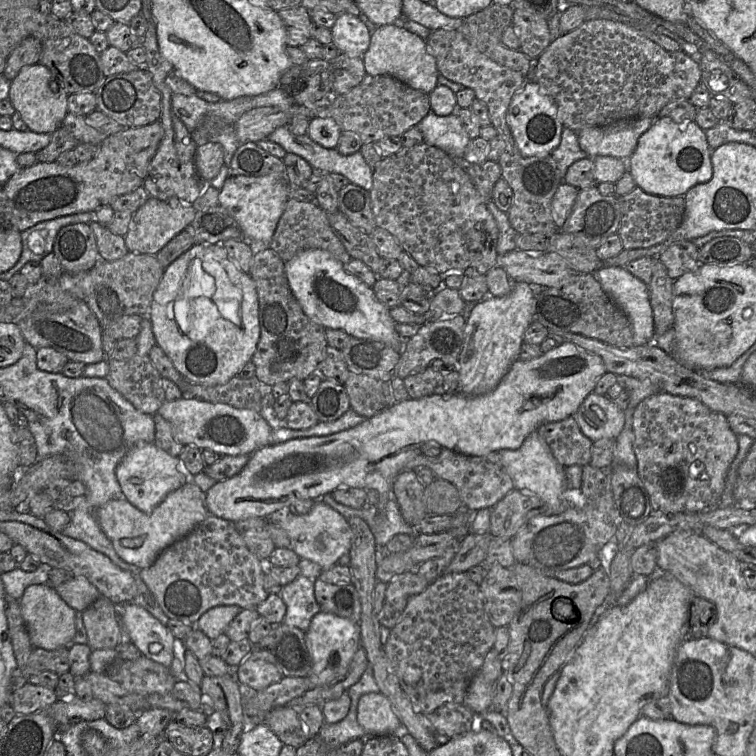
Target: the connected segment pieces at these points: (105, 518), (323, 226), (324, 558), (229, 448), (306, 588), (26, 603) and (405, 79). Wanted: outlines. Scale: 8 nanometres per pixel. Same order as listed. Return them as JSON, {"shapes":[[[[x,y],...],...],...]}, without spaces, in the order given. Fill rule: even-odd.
{"shapes":[[[[191,480],[169,493],[151,514],[140,511],[126,498],[110,500],[96,510],[96,520],[119,557],[141,570],[151,567],[164,550],[190,534],[208,515],[205,493]]],[[[294,198],[287,200],[285,210],[268,247],[275,251],[284,262],[289,261],[298,253],[310,249],[326,250],[343,264],[351,260],[346,248],[330,227],[327,212],[316,202],[303,202]]],[[[317,500],[312,509],[303,515],[294,515],[288,508],[282,508],[268,518],[278,524],[289,536],[292,549],[300,559],[305,559],[320,569],[327,569],[337,564],[338,560],[350,552],[352,546],[352,530],[348,520],[338,511]]],[[[181,398],[166,401],[156,412],[172,427],[175,439],[182,445],[209,449],[220,456],[251,455],[257,449],[271,444],[273,429],[257,412],[238,409],[223,403]]],[[[301,569],[301,574],[293,582],[282,587],[280,596],[287,607],[283,624],[295,626],[305,633],[309,629],[313,617],[321,611],[315,598],[314,581],[315,578],[302,574]]],[[[49,583],[28,586],[19,602],[33,649],[56,650],[71,644],[76,631],[76,611],[67,605]]],[[[400,23],[377,26],[371,33],[370,45],[362,56],[366,73],[371,76],[388,75],[413,89],[430,94],[438,85],[436,59],[428,44],[418,35],[409,32]]]]}

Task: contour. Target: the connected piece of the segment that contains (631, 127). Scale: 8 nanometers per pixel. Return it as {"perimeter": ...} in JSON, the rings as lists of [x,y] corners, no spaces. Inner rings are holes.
{"perimeter":[[[635,118],[603,127],[588,127],[576,133],[580,148],[588,158],[612,156],[627,161],[637,147],[641,135],[655,118]]]}

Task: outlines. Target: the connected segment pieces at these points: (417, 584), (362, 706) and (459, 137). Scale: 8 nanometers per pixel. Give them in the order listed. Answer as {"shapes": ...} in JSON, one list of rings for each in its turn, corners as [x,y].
{"shapes":[[[[415,570],[396,575],[387,585],[386,599],[393,608],[403,612],[408,600],[422,593],[430,584]]],[[[381,692],[368,693],[360,697],[357,720],[368,737],[392,735],[401,728],[400,719],[390,701]]],[[[432,110],[416,125],[424,142],[438,147],[459,162],[464,157],[471,138],[463,128],[459,115],[439,116]]]]}

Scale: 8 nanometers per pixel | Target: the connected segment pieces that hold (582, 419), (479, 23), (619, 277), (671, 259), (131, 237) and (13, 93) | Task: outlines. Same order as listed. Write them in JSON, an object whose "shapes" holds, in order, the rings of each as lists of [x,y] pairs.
{"shapes":[[[[590,393],[573,415],[582,433],[593,443],[601,439],[616,440],[625,424],[625,412],[605,395]]],[[[491,4],[466,18],[457,29],[475,48],[494,62],[526,77],[530,58],[520,50],[509,49],[501,42],[503,31],[512,25],[511,6]]],[[[604,267],[593,273],[602,289],[631,322],[634,346],[654,342],[654,320],[648,285],[623,267]]],[[[688,240],[678,241],[669,246],[659,255],[659,260],[666,267],[668,275],[674,281],[686,272],[696,270],[699,248]]],[[[149,197],[145,204],[133,214],[128,232],[124,236],[128,251],[156,257],[174,237],[192,223],[196,212],[197,209],[193,204],[176,197],[170,197],[167,200]]],[[[40,63],[23,67],[11,81],[8,98],[30,131],[52,134],[61,126],[68,113],[69,94],[62,88],[54,91],[56,83],[57,80],[54,79],[50,69]]]]}

